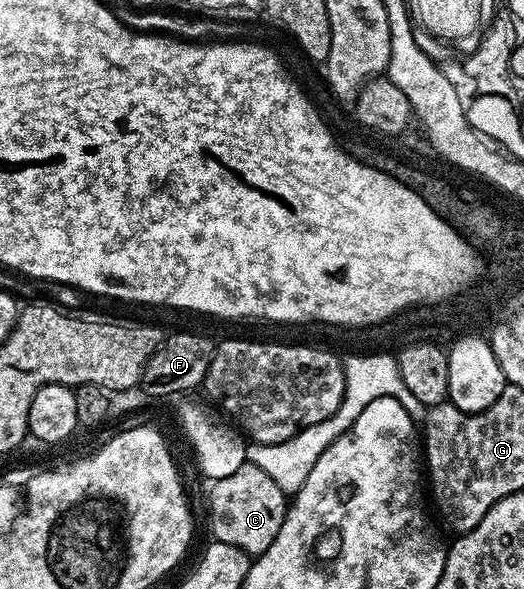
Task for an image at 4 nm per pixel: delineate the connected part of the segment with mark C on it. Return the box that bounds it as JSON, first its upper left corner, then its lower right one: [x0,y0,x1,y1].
[208,461,290,557]

